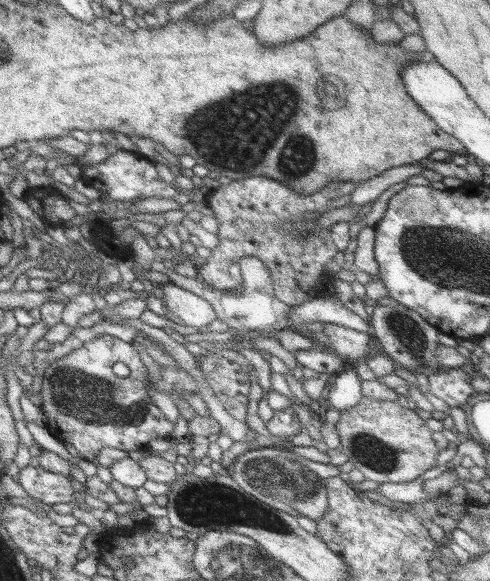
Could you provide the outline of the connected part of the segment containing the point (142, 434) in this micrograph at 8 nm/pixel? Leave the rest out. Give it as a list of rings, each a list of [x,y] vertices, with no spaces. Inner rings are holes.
[[[109,335],[91,339],[80,349],[53,361],[45,370],[40,391],[43,403],[40,408],[47,417],[48,430],[64,444],[73,445],[79,458],[89,462],[95,461],[103,447],[113,447],[113,449],[129,452],[148,448],[149,441],[157,439],[157,437],[169,439],[174,428],[173,423],[164,417],[164,414],[149,397],[147,380],[146,367],[141,361],[138,349],[135,349],[132,343],[125,343],[125,341]],[[116,363],[124,363],[130,369],[130,375],[127,377],[116,376],[112,371],[112,367]]]

